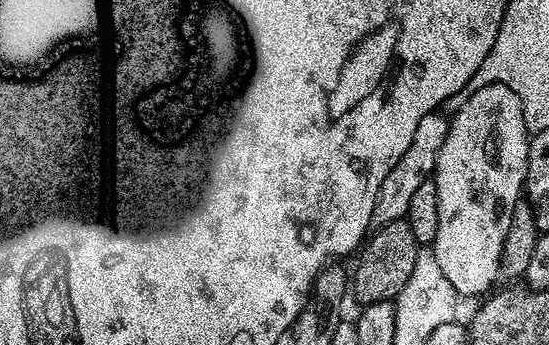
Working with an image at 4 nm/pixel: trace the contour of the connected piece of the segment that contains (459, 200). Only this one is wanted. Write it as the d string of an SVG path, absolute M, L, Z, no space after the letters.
M489 83L479 91L471 90L462 101L450 119L448 137L434 166L432 178L436 195L440 197L440 229L432 250L436 261L440 261L440 269L444 269L444 277L452 281L452 289L458 296L482 297L495 286L494 279L500 275L504 241L514 220L516 205L524 195L531 136L526 129L520 97L516 97L506 83Z

